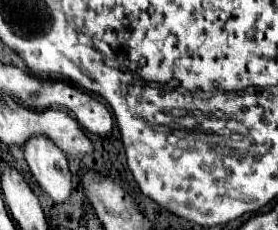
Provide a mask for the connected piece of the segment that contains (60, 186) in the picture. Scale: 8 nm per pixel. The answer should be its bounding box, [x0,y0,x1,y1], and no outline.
[23,137,73,203]

